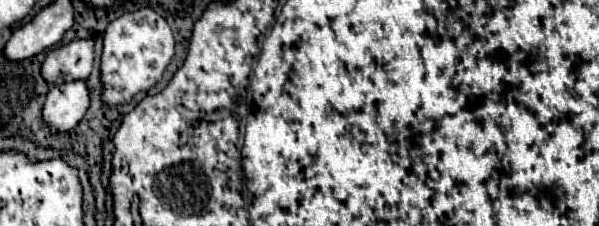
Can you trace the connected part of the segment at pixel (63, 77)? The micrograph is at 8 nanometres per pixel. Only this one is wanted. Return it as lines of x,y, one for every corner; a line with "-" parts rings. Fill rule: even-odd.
74,40
66,46
54,48
48,52
42,64
42,78
50,86
58,82
86,80
94,64
94,42
92,40

